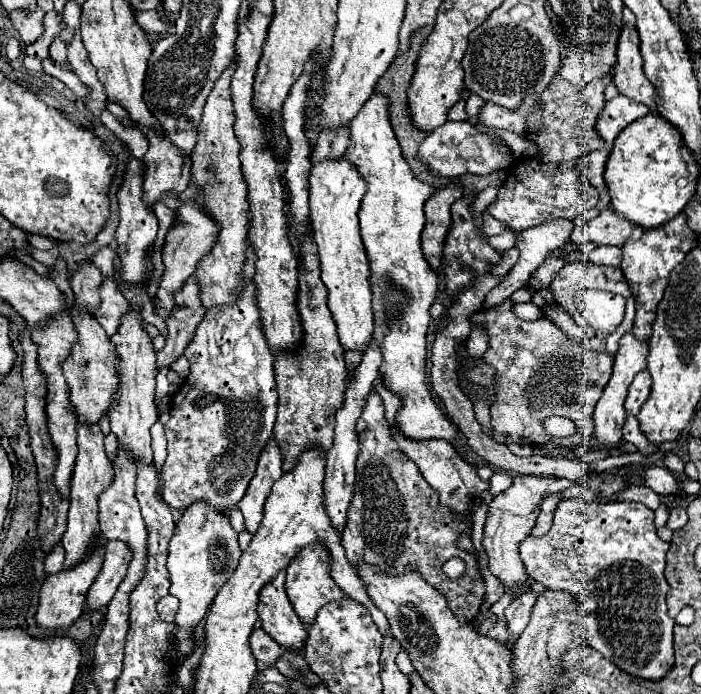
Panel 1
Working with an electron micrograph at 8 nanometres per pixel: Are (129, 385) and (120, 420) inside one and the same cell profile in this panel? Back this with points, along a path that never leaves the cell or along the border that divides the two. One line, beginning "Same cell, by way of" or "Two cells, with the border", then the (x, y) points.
Same cell, by way of (125, 406), (121, 419)

